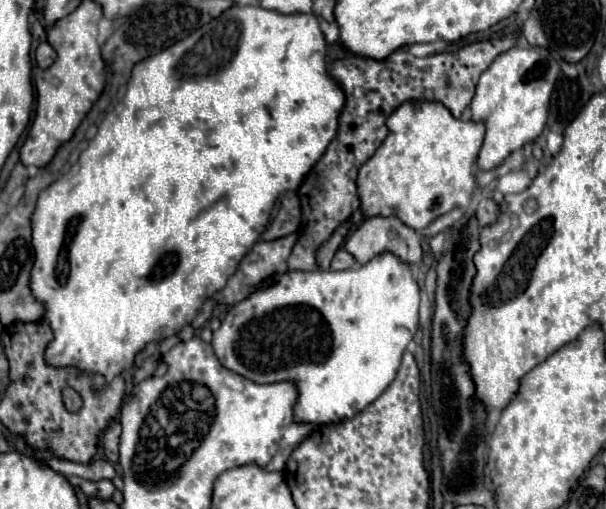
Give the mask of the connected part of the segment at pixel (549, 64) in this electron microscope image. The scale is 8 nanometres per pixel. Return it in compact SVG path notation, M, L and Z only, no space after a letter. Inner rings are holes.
M514 46L500 54L492 66L488 66L488 70L484 70L476 86L476 96L470 104L472 120L486 124L486 138L478 154L478 168L496 168L510 152L522 148L528 142L534 142L542 134L548 120L550 96L560 76L560 58L556 52L532 46Z

